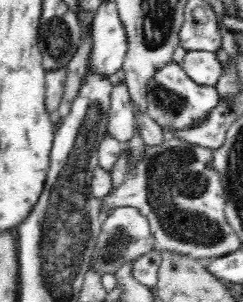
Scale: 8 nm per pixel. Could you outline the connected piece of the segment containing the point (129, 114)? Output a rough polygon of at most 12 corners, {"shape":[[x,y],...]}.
{"shape":[[125,82],[113,87],[106,133],[124,146],[137,131]]}

